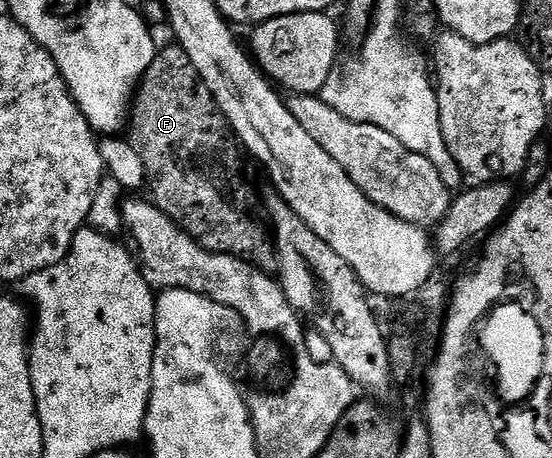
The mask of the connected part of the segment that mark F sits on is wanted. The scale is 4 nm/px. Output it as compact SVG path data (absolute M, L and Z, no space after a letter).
M171 43L167 49L165 47L159 48L158 53L154 56L152 63L148 67L148 71L142 76L132 106L132 116L128 121L128 140L131 145L137 148L140 159L144 159L144 171L146 172L148 190L150 189L151 193L149 193L149 196L154 204L157 205L160 211L164 211L164 215L168 215L171 219L178 222L191 237L198 240L202 244L203 249L210 249L213 253L227 253L233 257L239 257L242 261L248 261L251 265L255 265L257 269L263 271L278 269L278 250L274 248L272 225L264 208L263 194L258 194L257 187L250 182L250 177L246 174L246 165L242 162L244 153L240 148L239 142L236 140L229 123L227 123L225 115L219 111L218 103L208 91L208 87L199 81L196 67L181 45Z

